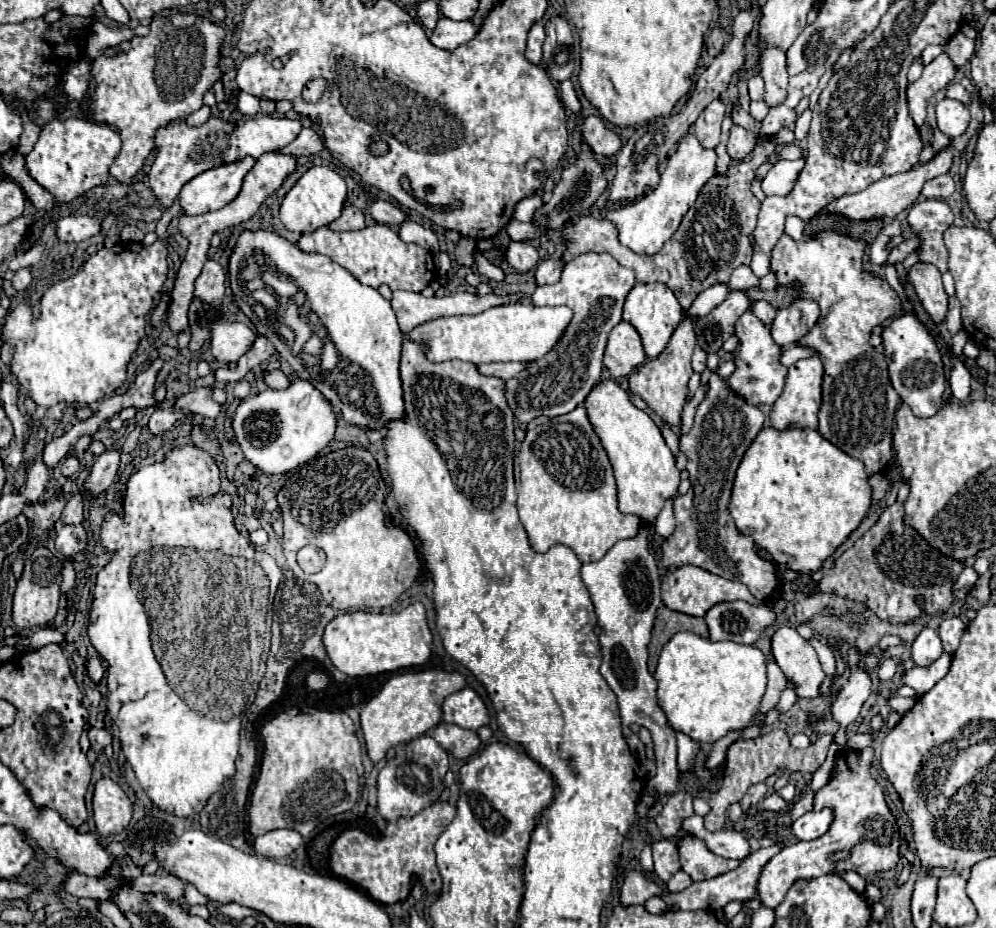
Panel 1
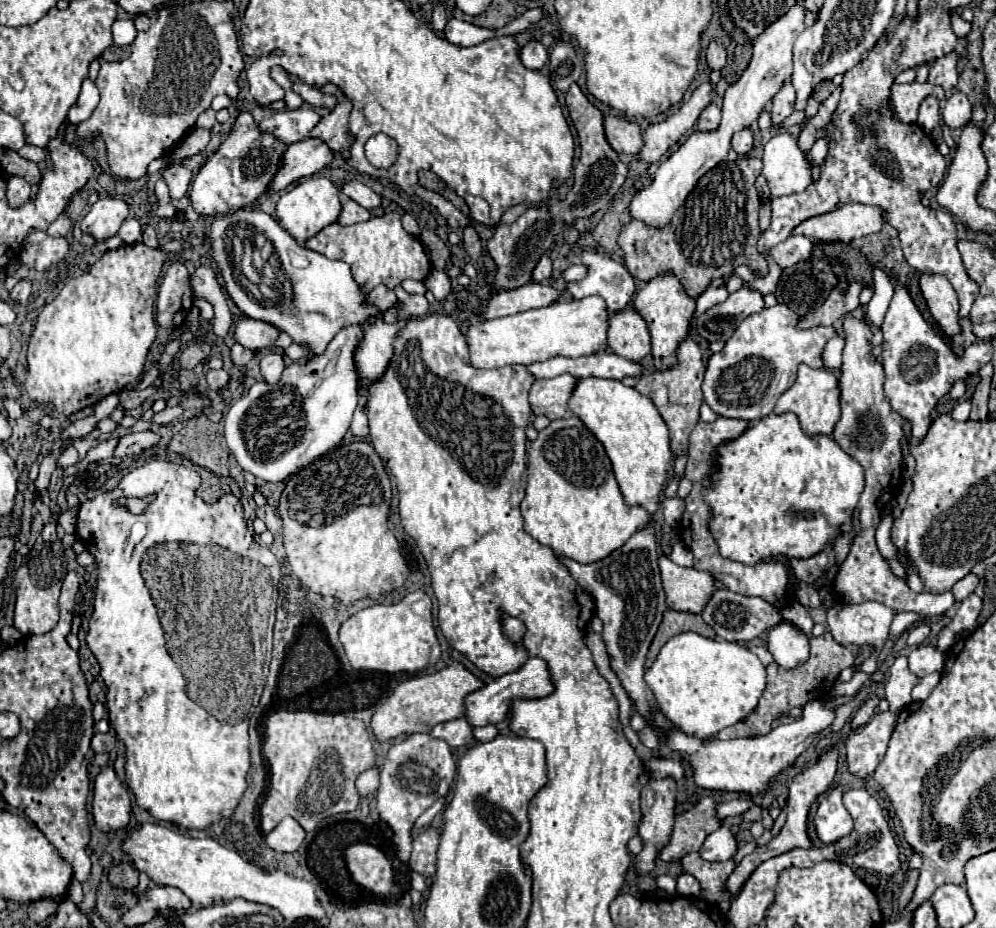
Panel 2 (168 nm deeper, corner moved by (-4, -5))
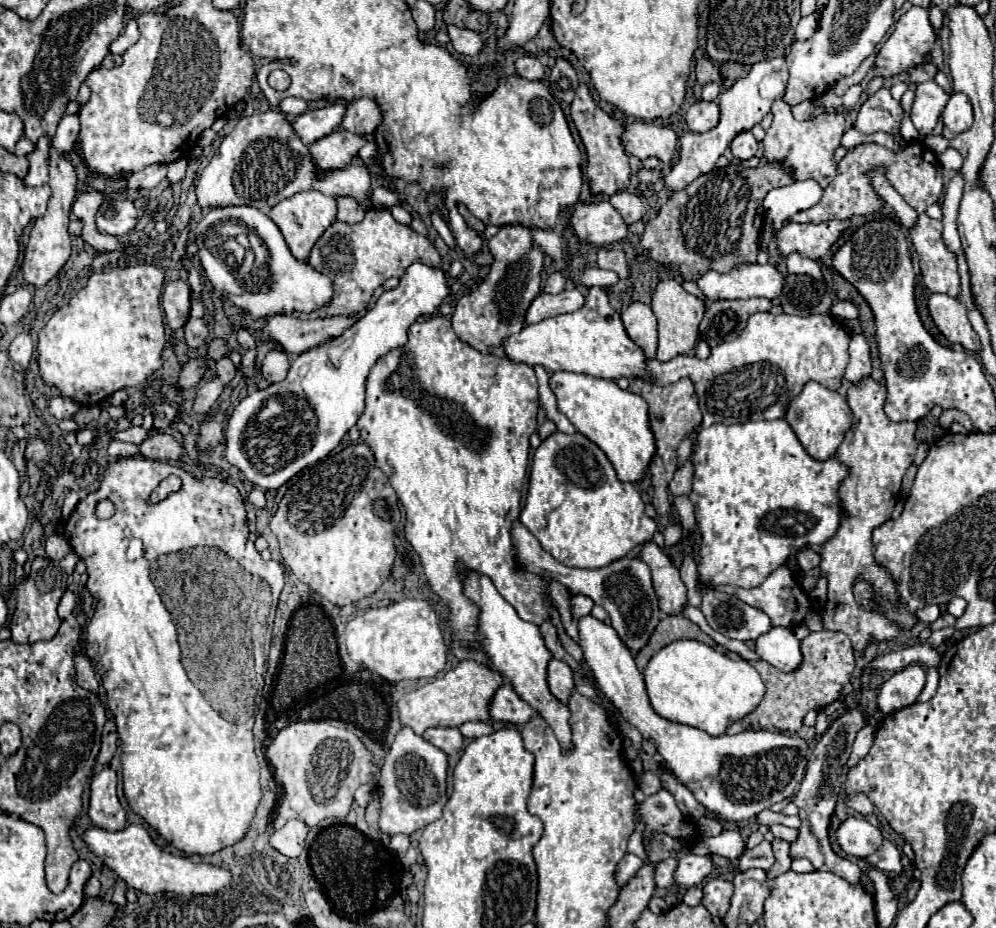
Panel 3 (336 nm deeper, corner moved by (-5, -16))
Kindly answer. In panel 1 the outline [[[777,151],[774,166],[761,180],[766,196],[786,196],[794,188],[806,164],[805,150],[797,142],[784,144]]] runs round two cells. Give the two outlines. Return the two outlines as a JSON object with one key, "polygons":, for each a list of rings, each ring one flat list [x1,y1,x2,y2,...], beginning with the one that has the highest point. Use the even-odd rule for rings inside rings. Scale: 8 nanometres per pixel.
{"polygons":[[[797,142,784,144,777,151,778,152,774,154,775,161,793,161,805,155,805,150,802,150,802,147,800,147]],[[804,156,793,161,775,161,766,177,761,180,763,193,766,196,786,196,797,183,805,164]]]}

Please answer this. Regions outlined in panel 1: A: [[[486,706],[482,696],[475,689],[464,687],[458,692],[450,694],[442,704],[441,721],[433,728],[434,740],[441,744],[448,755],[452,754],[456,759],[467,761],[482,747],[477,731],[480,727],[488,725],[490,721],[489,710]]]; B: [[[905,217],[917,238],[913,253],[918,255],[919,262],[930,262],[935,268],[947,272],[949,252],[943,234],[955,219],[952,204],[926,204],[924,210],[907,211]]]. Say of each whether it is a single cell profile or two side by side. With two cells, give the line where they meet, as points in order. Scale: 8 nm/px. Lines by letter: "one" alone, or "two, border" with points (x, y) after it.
A: two, border (441, 721), (449, 721), (476, 731)
B: one

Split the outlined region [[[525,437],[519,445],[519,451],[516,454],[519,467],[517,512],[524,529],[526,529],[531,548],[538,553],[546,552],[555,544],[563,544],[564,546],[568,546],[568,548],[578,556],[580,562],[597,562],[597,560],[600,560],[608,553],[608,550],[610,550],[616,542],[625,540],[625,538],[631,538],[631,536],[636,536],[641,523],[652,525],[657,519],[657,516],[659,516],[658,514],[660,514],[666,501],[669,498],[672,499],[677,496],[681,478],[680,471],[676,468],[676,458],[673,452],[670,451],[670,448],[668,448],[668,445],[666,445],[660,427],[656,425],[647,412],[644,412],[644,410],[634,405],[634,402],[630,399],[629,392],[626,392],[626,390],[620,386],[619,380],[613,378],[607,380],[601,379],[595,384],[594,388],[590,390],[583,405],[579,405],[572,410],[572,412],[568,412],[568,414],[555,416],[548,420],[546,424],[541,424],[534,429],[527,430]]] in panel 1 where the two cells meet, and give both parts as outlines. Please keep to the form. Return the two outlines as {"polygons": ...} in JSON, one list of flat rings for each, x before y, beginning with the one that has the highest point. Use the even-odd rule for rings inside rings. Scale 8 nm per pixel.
{"polygons":[[[613,378,596,383,583,405,610,460,620,512,635,514,641,523,652,525,666,501,677,496,681,483,676,458,666,445,660,427,647,412,634,405,629,392]],[[579,405,568,414,555,416,546,424,527,430,525,437,516,454,519,467,517,512,534,551,543,553,555,544,563,544,578,556,580,562,597,562,616,542,636,536,641,520,635,514,620,512,610,460,600,438,592,429,584,405]]]}

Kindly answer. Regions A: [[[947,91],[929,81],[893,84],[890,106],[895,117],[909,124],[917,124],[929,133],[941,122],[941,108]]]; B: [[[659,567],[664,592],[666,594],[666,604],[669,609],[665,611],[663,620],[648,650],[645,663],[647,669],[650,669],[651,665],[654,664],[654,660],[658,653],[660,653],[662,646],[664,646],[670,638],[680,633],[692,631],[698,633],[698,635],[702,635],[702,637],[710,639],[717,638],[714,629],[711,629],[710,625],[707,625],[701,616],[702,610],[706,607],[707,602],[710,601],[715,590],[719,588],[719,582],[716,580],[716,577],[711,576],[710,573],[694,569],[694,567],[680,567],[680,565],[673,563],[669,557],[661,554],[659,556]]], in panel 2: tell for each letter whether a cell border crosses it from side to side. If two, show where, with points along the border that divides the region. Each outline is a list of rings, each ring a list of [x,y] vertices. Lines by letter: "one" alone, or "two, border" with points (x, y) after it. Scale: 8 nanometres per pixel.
A: two, border (942, 101), (934, 96), (928, 96), (919, 105), (917, 123)
B: two, border (669, 608), (685, 611), (700, 614)

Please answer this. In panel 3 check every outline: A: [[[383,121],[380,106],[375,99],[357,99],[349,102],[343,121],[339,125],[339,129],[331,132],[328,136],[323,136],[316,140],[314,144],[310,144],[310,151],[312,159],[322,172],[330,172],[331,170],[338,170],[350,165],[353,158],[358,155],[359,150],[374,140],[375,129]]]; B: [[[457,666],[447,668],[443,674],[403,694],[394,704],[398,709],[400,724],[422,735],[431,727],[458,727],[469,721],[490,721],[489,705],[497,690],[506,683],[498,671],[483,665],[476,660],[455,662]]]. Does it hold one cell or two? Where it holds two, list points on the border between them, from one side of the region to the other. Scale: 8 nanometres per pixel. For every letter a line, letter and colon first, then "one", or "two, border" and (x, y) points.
A: two, border (339, 128), (342, 127), (362, 134), (373, 133)
B: one

